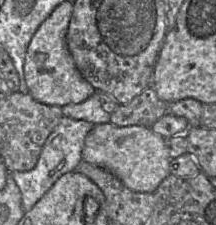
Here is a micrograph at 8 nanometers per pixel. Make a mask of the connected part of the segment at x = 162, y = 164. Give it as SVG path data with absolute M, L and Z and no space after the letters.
M110 122L95 124L85 138L82 160L107 169L127 188L140 193L154 193L170 174L171 158L166 139L145 126L116 126Z

